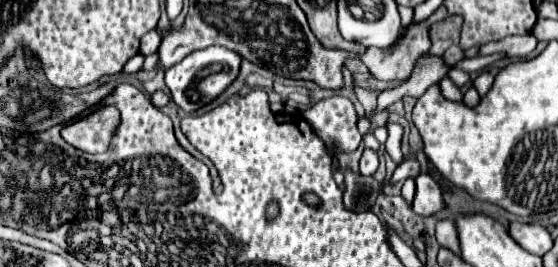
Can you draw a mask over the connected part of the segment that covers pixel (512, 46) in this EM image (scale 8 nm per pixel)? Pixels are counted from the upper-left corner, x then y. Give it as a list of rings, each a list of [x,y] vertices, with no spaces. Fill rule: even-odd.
[[[532,34],[526,36],[510,36],[498,42],[488,42],[480,46],[480,56],[496,54],[496,52],[506,52],[508,56],[526,56],[536,48],[536,38]]]

